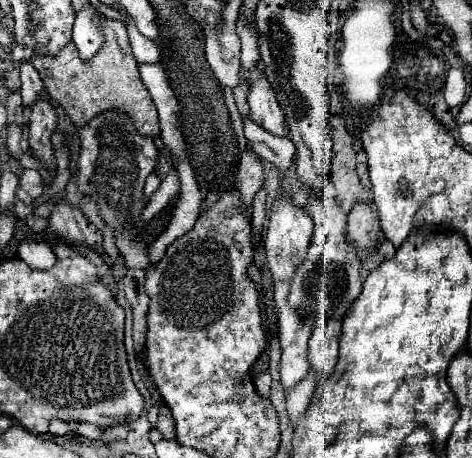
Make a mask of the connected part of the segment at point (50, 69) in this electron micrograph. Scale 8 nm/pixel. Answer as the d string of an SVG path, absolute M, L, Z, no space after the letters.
M107 19L107 27L103 27L103 35L107 37L107 43L93 57L91 63L83 63L79 59L79 51L75 49L73 43L61 49L57 57L47 57L47 55L33 57L33 65L43 77L47 93L51 95L53 101L57 101L67 111L67 115L77 127L85 127L93 117L105 113L107 109L117 109L131 119L139 135L157 139L161 135L157 109L151 101L147 87L139 77L137 61L131 53L125 25L121 21Z

